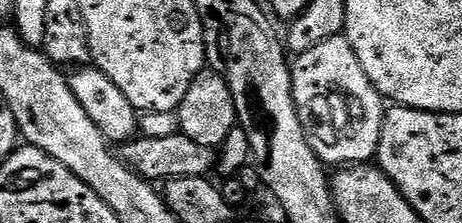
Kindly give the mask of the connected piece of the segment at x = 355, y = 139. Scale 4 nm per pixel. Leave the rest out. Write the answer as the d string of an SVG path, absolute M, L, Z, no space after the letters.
M344 33L323 40L309 51L296 55L291 69L298 114L316 145L325 146L324 157L341 162L337 164L368 163L377 152L387 102L367 76L363 64L359 64L351 40Z

